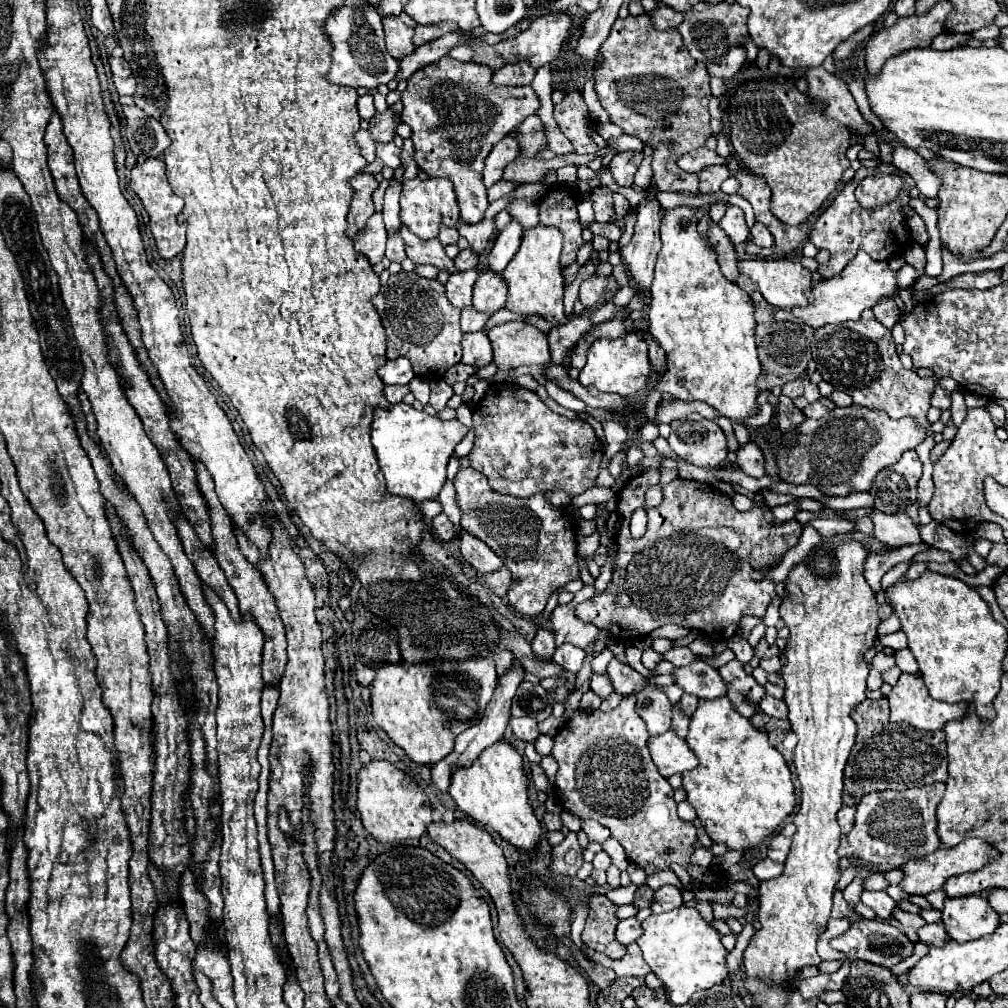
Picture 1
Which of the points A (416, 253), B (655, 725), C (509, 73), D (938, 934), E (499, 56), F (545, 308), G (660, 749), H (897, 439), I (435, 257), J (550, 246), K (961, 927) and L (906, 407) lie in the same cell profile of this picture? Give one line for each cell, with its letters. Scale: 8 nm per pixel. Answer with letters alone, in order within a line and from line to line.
A I
B
C
D
E
F J
G
H
K
L

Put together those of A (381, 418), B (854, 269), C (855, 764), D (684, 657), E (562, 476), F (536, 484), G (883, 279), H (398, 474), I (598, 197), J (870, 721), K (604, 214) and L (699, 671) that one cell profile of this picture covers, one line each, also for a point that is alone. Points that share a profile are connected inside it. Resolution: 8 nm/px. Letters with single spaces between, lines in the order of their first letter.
A H
B G
C J
D
E F
I K
L

